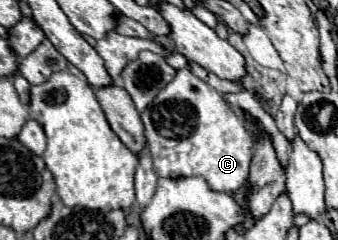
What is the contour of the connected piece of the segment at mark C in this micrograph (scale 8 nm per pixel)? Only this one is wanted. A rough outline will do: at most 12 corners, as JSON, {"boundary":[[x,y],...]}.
{"boundary":[[190,69],[140,115],[158,177],[234,193],[252,135]]}

